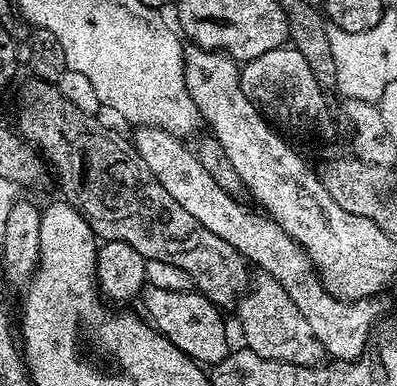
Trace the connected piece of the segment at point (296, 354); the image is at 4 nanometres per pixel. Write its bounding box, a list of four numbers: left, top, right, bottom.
[236,281,326,367]

